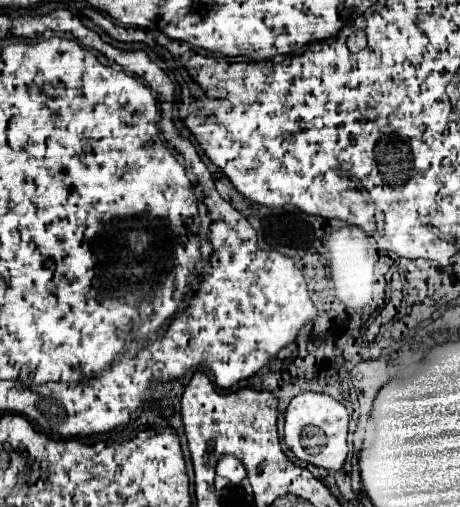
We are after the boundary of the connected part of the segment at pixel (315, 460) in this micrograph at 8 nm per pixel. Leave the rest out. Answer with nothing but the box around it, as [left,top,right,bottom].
[285,392,349,470]

